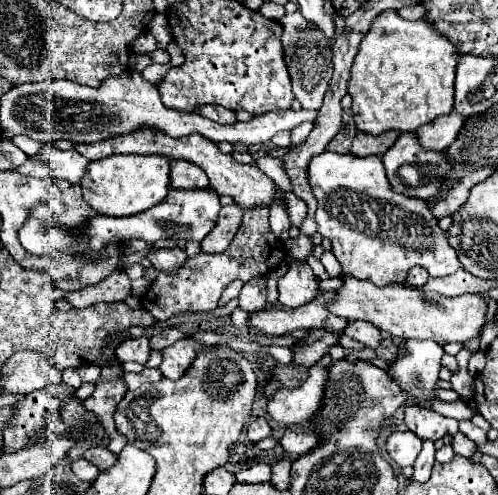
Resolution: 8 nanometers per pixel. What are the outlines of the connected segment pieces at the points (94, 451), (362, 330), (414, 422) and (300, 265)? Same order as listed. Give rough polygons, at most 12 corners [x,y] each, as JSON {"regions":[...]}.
{"regions":[[[91,447],[83,457],[99,471],[117,459],[107,447]],[[351,321],[343,333],[377,349],[379,329],[365,321]],[[405,407],[405,425],[423,441],[459,431],[456,419]],[[291,261],[279,279],[279,303],[295,309],[317,297],[307,261]]]}

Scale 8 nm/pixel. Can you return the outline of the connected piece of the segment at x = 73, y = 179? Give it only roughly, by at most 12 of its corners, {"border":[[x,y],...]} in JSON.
{"border":[[45,145],[33,159],[49,163],[55,179],[81,181],[89,161],[75,149]]}

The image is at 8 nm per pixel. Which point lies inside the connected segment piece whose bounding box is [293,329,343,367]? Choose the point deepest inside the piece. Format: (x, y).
(310, 350)

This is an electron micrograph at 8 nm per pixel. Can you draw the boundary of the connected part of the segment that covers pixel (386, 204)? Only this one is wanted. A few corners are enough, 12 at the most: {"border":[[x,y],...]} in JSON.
{"border":[[381,157],[309,161],[319,233],[377,287],[459,269]]}

